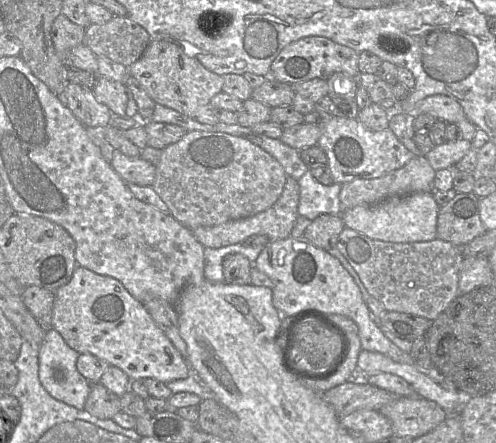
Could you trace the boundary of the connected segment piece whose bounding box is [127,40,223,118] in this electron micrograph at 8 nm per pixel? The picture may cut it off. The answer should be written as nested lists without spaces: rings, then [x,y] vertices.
[[[151,40],[142,56],[128,68],[128,73],[156,103],[194,118],[196,110],[210,106],[211,99],[222,91],[223,77],[202,66],[182,51],[179,45],[165,40]]]

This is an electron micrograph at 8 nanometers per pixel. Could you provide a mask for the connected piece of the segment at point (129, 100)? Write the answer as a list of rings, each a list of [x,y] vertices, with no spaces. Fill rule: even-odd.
[[[98,77],[92,91],[96,100],[107,106],[113,116],[138,118],[137,104],[125,83]]]

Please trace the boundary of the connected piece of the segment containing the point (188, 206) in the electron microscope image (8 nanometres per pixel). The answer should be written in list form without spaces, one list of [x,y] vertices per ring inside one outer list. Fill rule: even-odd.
[[[191,131],[162,149],[151,186],[184,227],[213,227],[251,217],[279,199],[287,175],[279,162],[248,139],[223,132]]]

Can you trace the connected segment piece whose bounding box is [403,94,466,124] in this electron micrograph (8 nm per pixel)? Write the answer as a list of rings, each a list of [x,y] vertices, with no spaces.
[[[441,94],[429,96],[418,102],[412,112],[403,113],[413,113],[416,116],[427,113],[438,118],[439,121],[456,124],[466,118],[462,106],[456,99]]]

